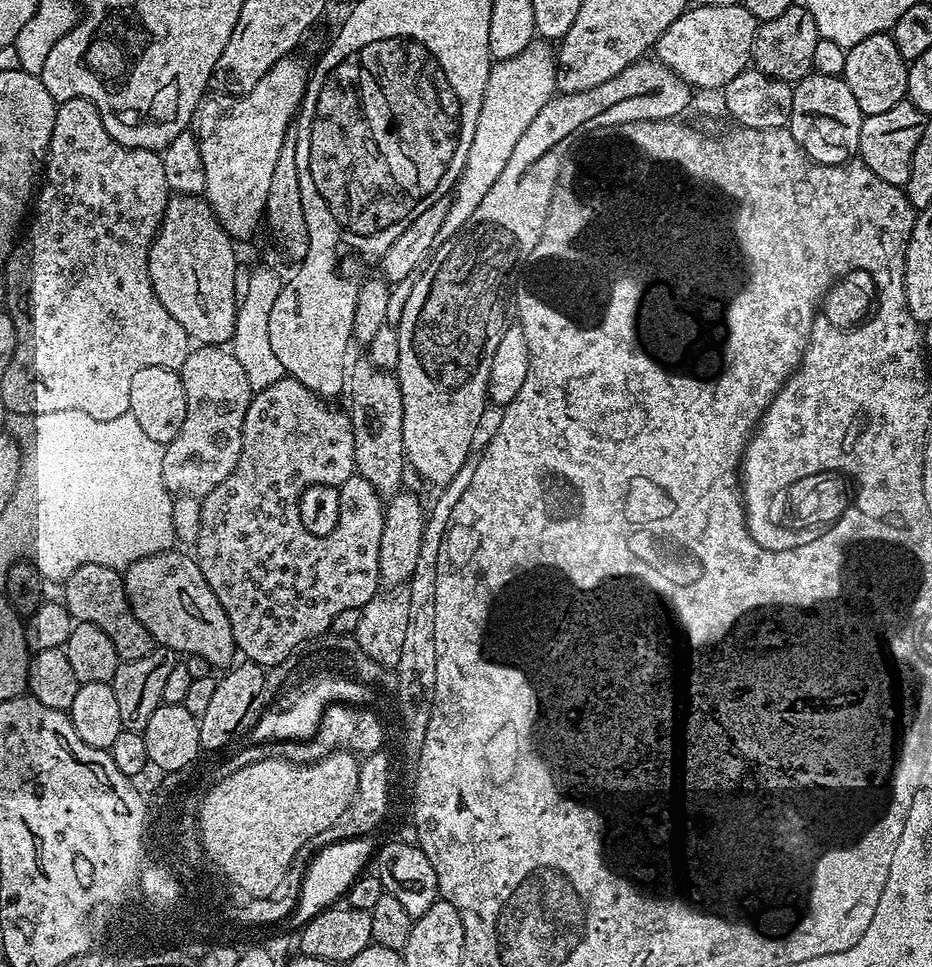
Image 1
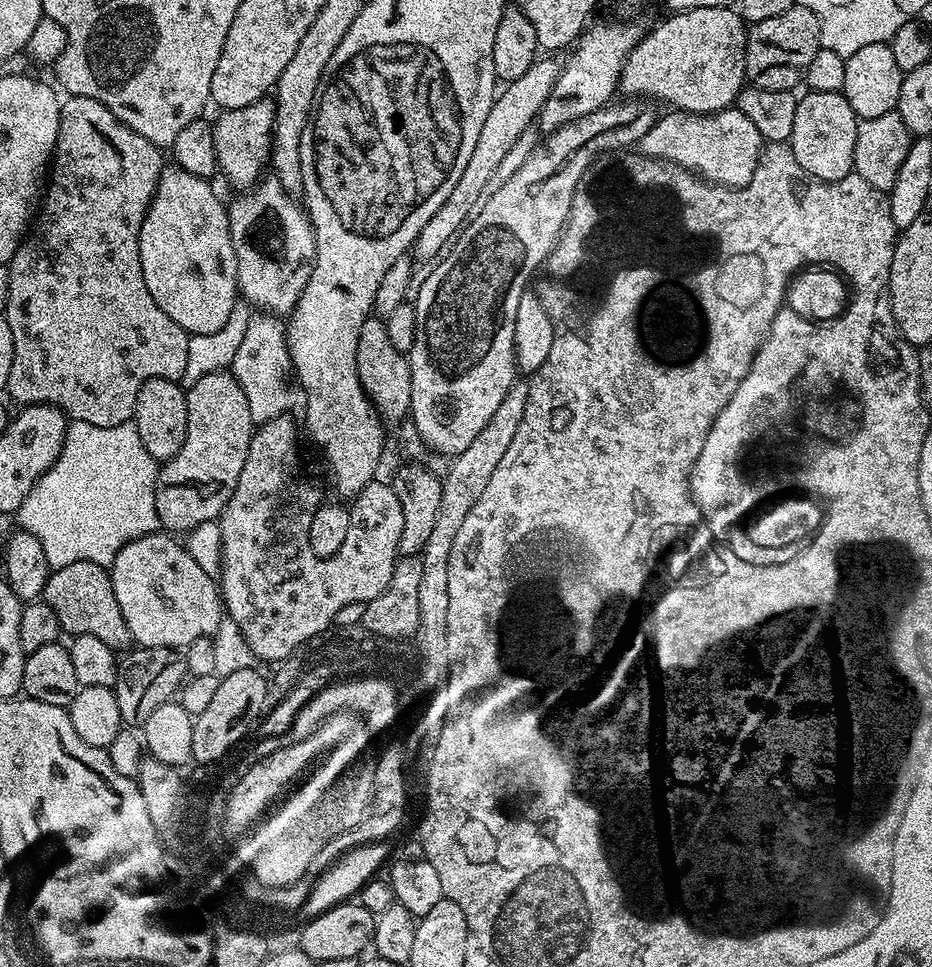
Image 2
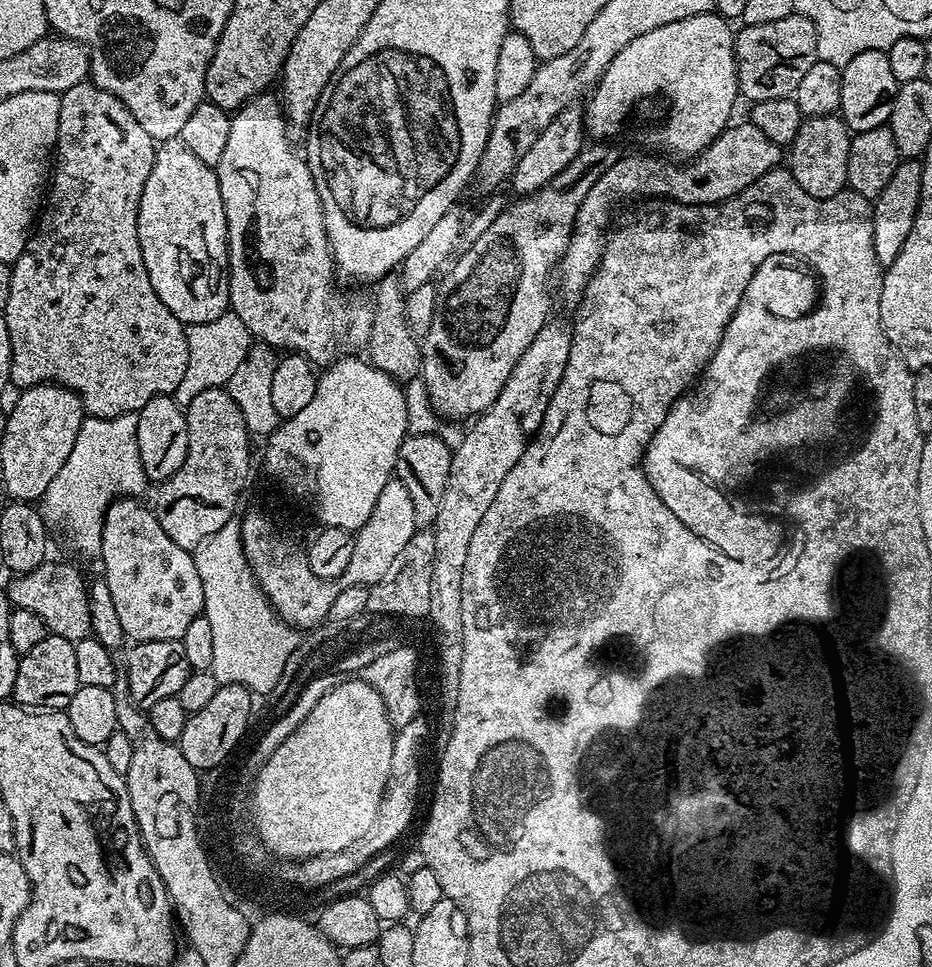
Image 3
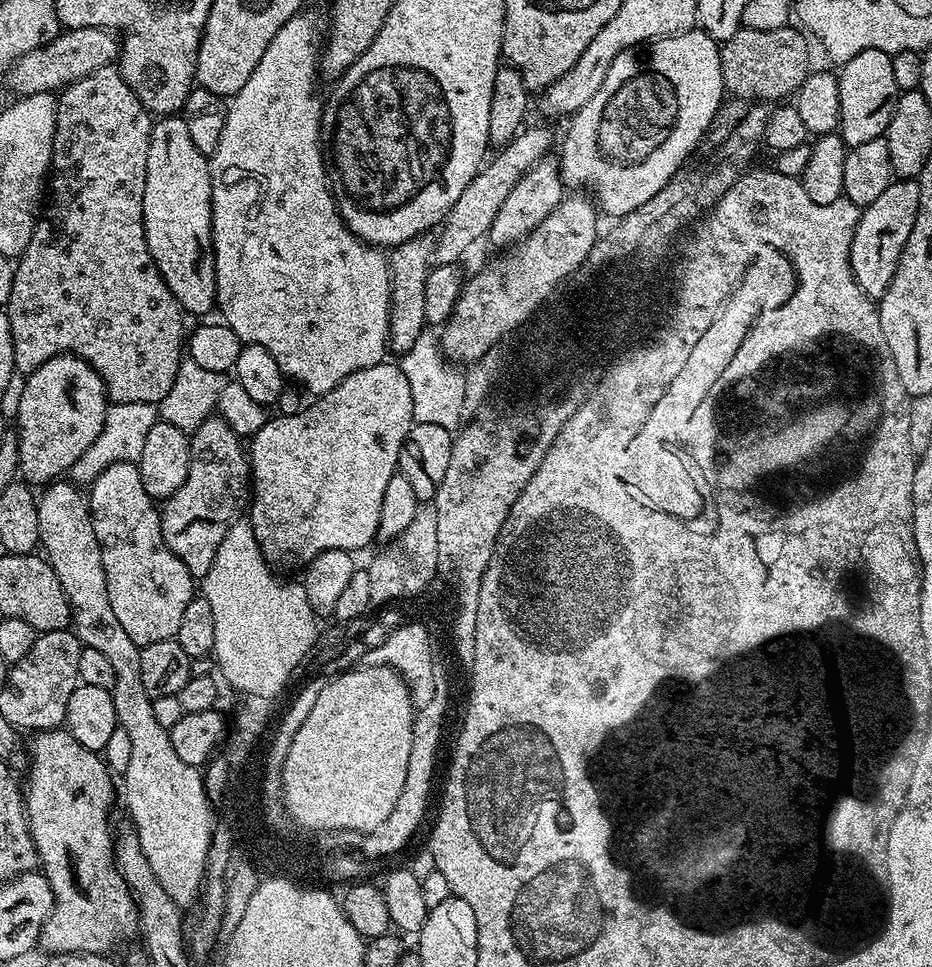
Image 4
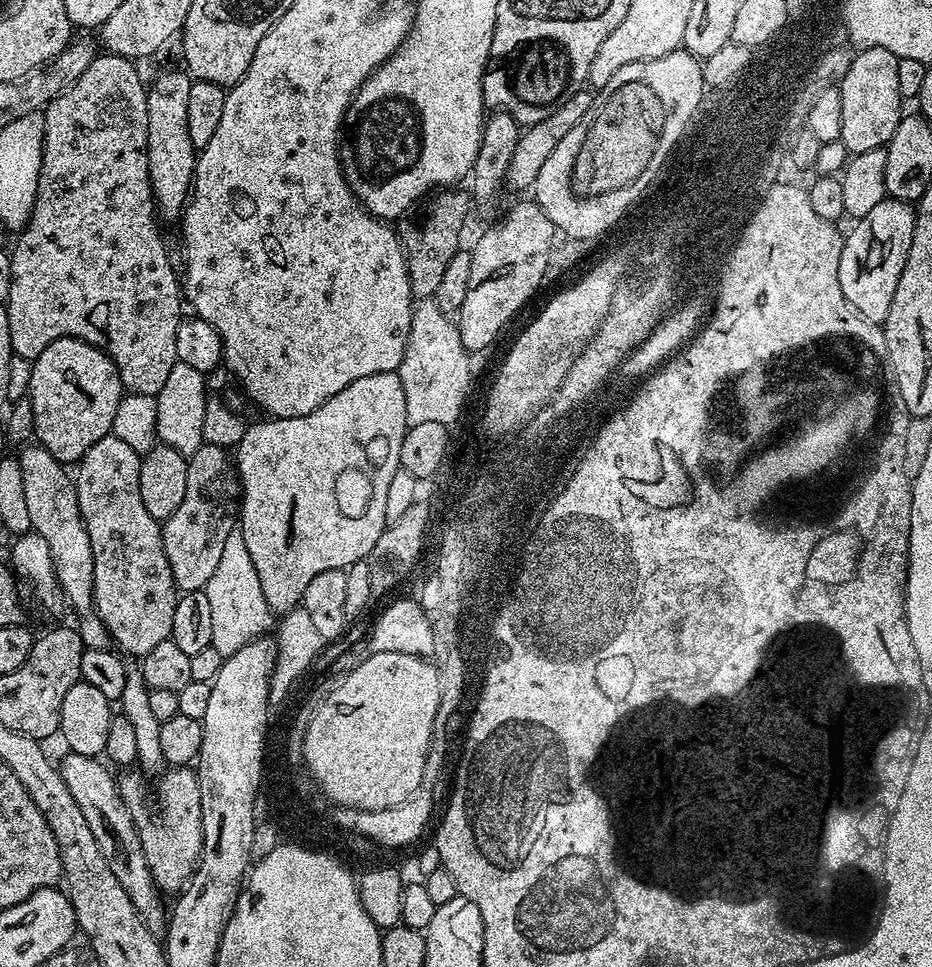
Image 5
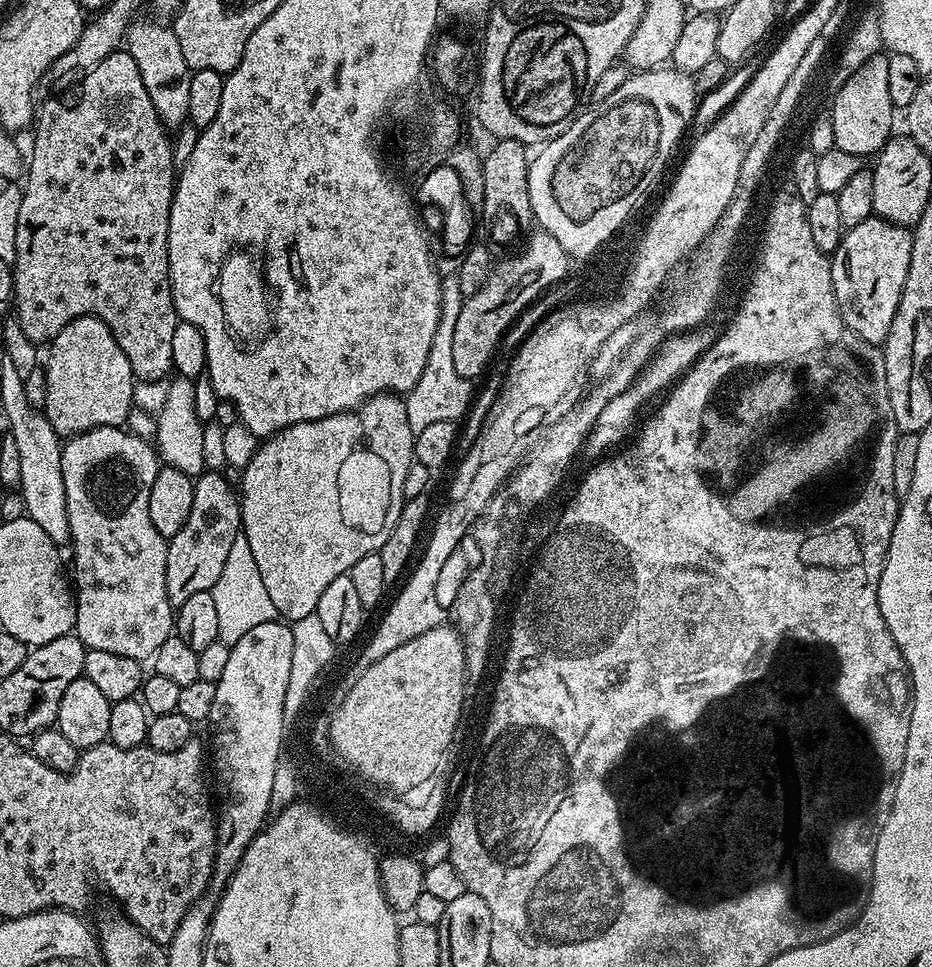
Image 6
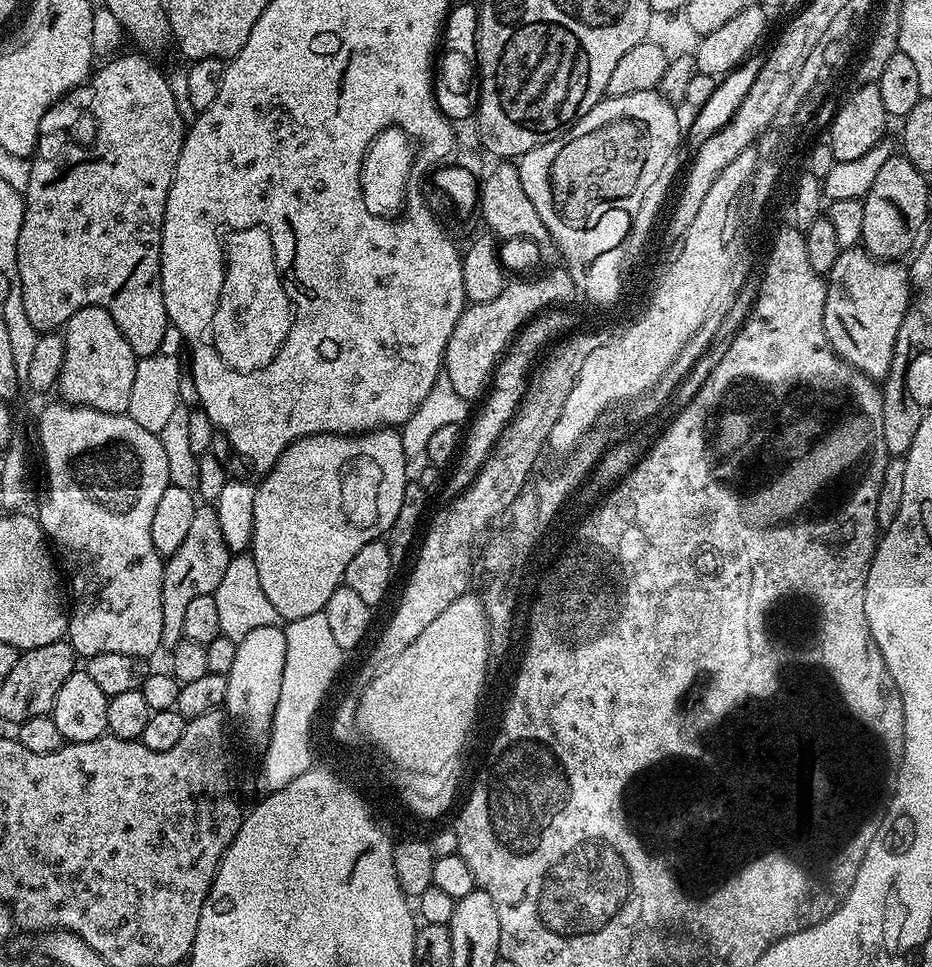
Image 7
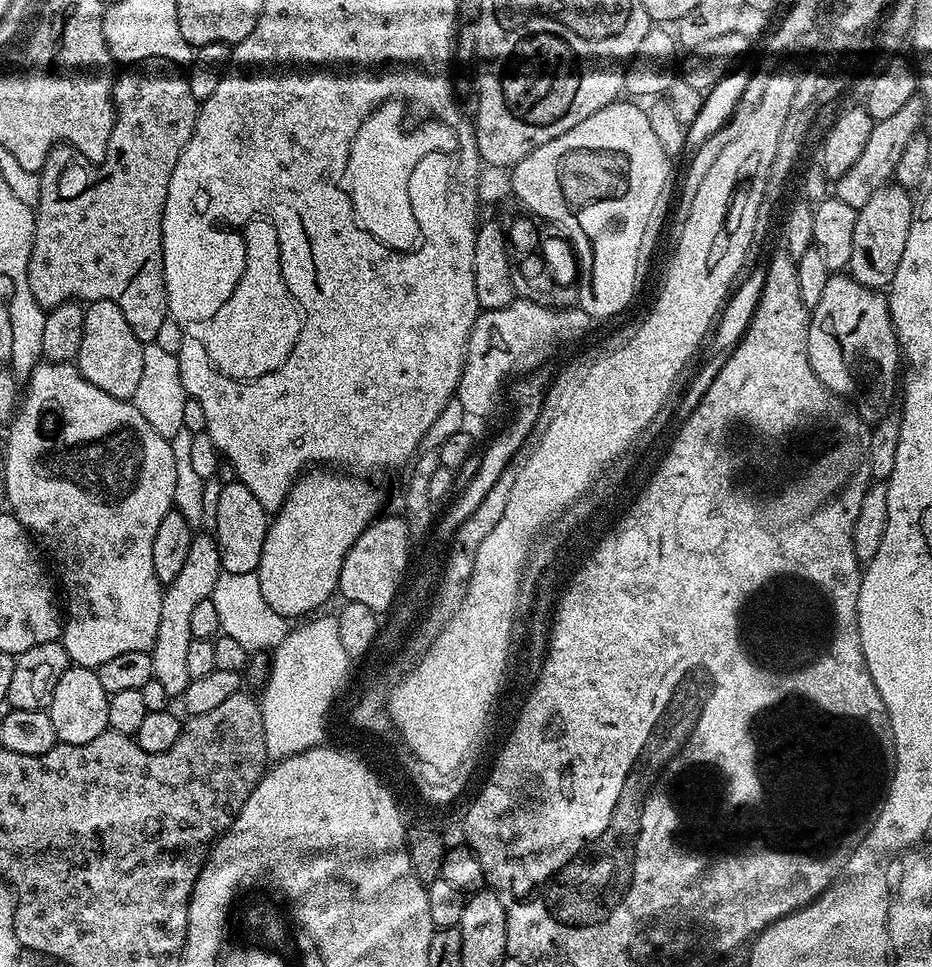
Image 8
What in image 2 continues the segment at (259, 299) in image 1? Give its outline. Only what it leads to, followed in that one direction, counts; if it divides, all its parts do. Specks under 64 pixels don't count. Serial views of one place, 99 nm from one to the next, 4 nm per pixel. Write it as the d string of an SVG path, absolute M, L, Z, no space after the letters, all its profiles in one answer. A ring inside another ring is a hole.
M255 313L241 345L234 356L230 372L242 386L242 392L249 403L253 423L261 424L273 420L283 413L284 380L291 375L292 367L289 358L287 337L281 321L271 313Z

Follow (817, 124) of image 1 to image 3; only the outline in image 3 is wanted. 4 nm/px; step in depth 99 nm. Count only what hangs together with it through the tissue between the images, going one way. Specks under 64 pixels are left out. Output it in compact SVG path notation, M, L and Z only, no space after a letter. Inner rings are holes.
M839 115L810 116L801 119L800 129L790 145L792 177L810 194L810 198L825 200L845 191L848 183L848 155L852 136Z

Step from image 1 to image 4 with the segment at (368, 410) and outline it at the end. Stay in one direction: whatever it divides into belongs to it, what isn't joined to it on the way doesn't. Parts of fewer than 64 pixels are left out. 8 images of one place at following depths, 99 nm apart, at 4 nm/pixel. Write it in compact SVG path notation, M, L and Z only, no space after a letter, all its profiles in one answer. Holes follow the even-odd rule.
M425 234L397 244L387 253L390 274L387 347L391 351L393 348L396 354L410 350L419 336L426 332L426 278L429 270L434 267L432 252L435 248L435 239Z

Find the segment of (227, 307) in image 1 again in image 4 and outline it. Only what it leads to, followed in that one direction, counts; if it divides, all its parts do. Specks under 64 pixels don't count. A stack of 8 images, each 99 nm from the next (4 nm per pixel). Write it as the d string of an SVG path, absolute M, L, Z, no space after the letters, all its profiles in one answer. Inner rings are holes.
M173 114L159 117L153 123L152 132L148 137L150 138L150 150L146 154L146 194L142 198L142 218L144 219L144 233L146 234L148 249L153 262L158 266L158 270L170 290L170 294L174 294L174 298L179 302L181 309L185 313L193 312L196 316L204 316L208 311L213 311L216 308L216 263L212 253L212 179L208 169L210 160L209 157L202 154L202 150L198 150L198 146L194 146L193 140L190 139L190 133L186 130L183 115Z

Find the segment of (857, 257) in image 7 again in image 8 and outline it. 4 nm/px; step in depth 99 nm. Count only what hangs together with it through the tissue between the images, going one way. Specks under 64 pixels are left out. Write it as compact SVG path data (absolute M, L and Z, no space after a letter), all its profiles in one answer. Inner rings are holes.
M832 274L829 275L826 286L822 289L822 299L818 302L818 306L814 306L810 309L811 320L809 322L809 334L808 334L808 357L810 358L810 366L814 370L816 376L823 382L824 387L829 391L836 393L840 398L845 401L851 402L856 411L859 413L861 419L865 422L879 422L884 419L893 411L892 399L897 399L898 396L898 376L896 380L896 371L901 371L902 368L902 345L899 340L896 339L896 328L892 325L892 315L888 309L888 297L883 291L875 288L867 288L852 277L851 274Z

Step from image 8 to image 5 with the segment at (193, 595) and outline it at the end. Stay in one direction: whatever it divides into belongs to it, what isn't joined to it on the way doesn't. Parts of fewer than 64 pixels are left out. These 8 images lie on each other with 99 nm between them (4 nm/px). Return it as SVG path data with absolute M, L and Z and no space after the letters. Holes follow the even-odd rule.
M203 443L194 455L188 457L186 498L182 498L182 506L178 506L178 510L174 510L162 524L166 562L170 562L172 577L181 593L202 592L206 582L210 582L222 559L226 538L237 531L241 499L240 477L229 453L213 444Z

